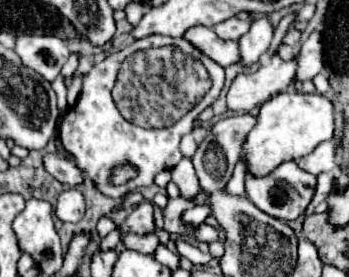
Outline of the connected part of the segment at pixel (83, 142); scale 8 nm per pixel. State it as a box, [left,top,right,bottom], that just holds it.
[60,35,224,197]

